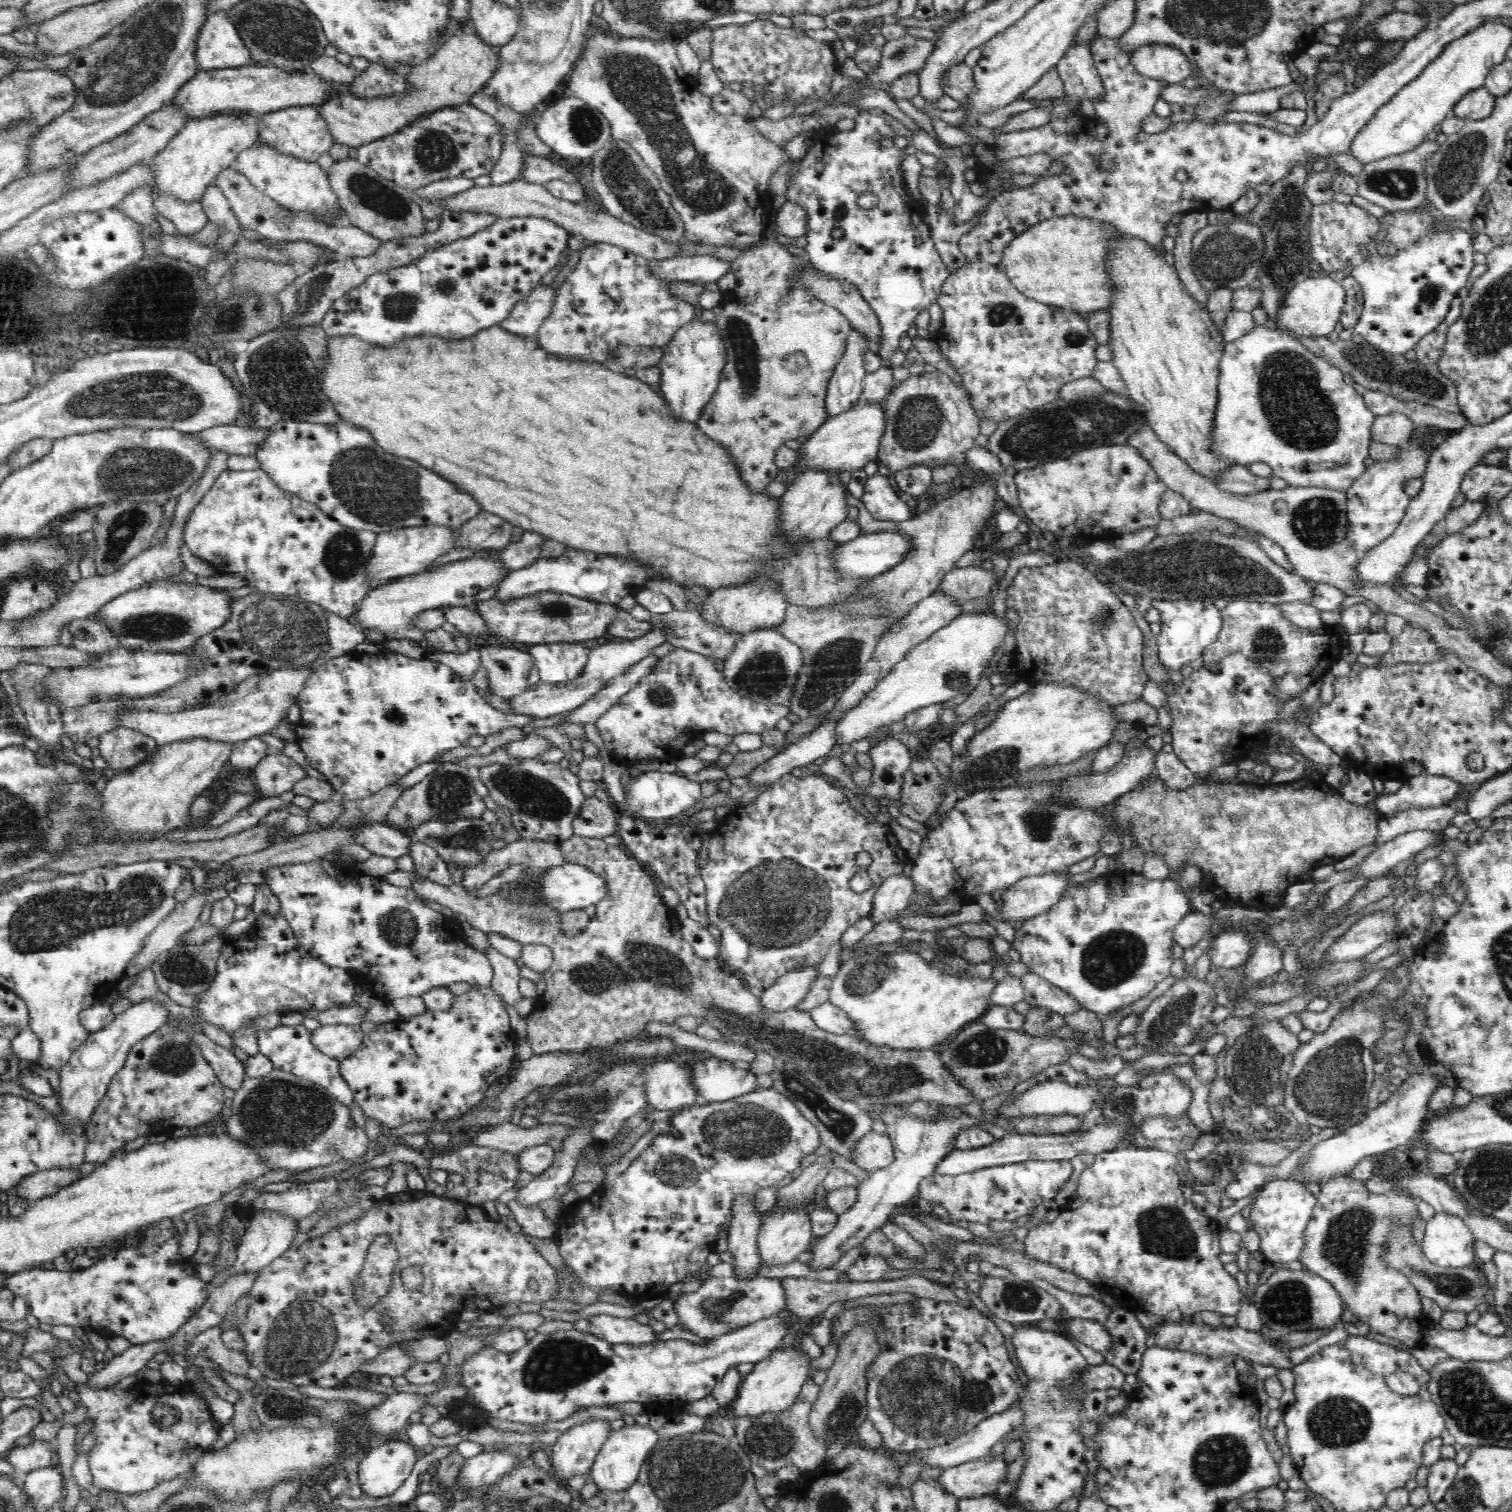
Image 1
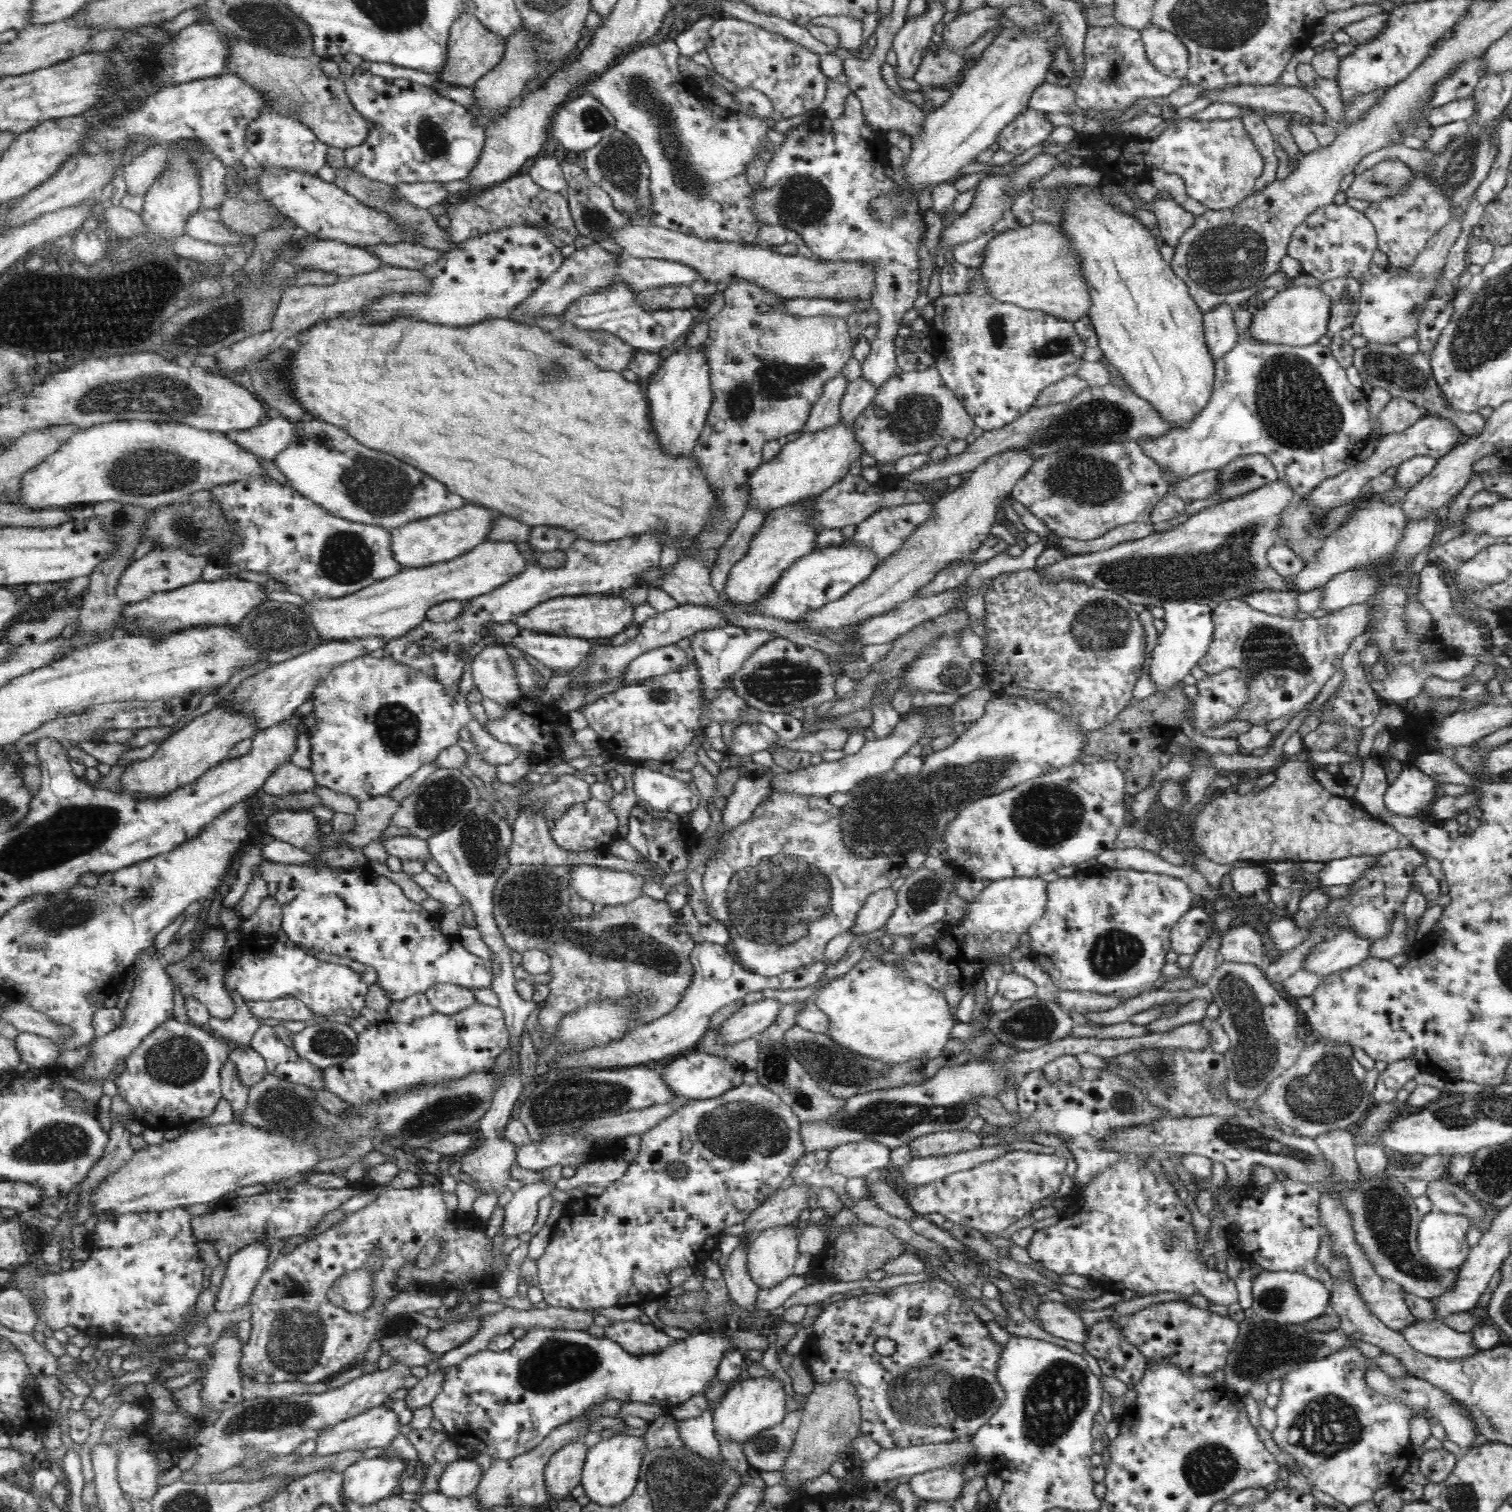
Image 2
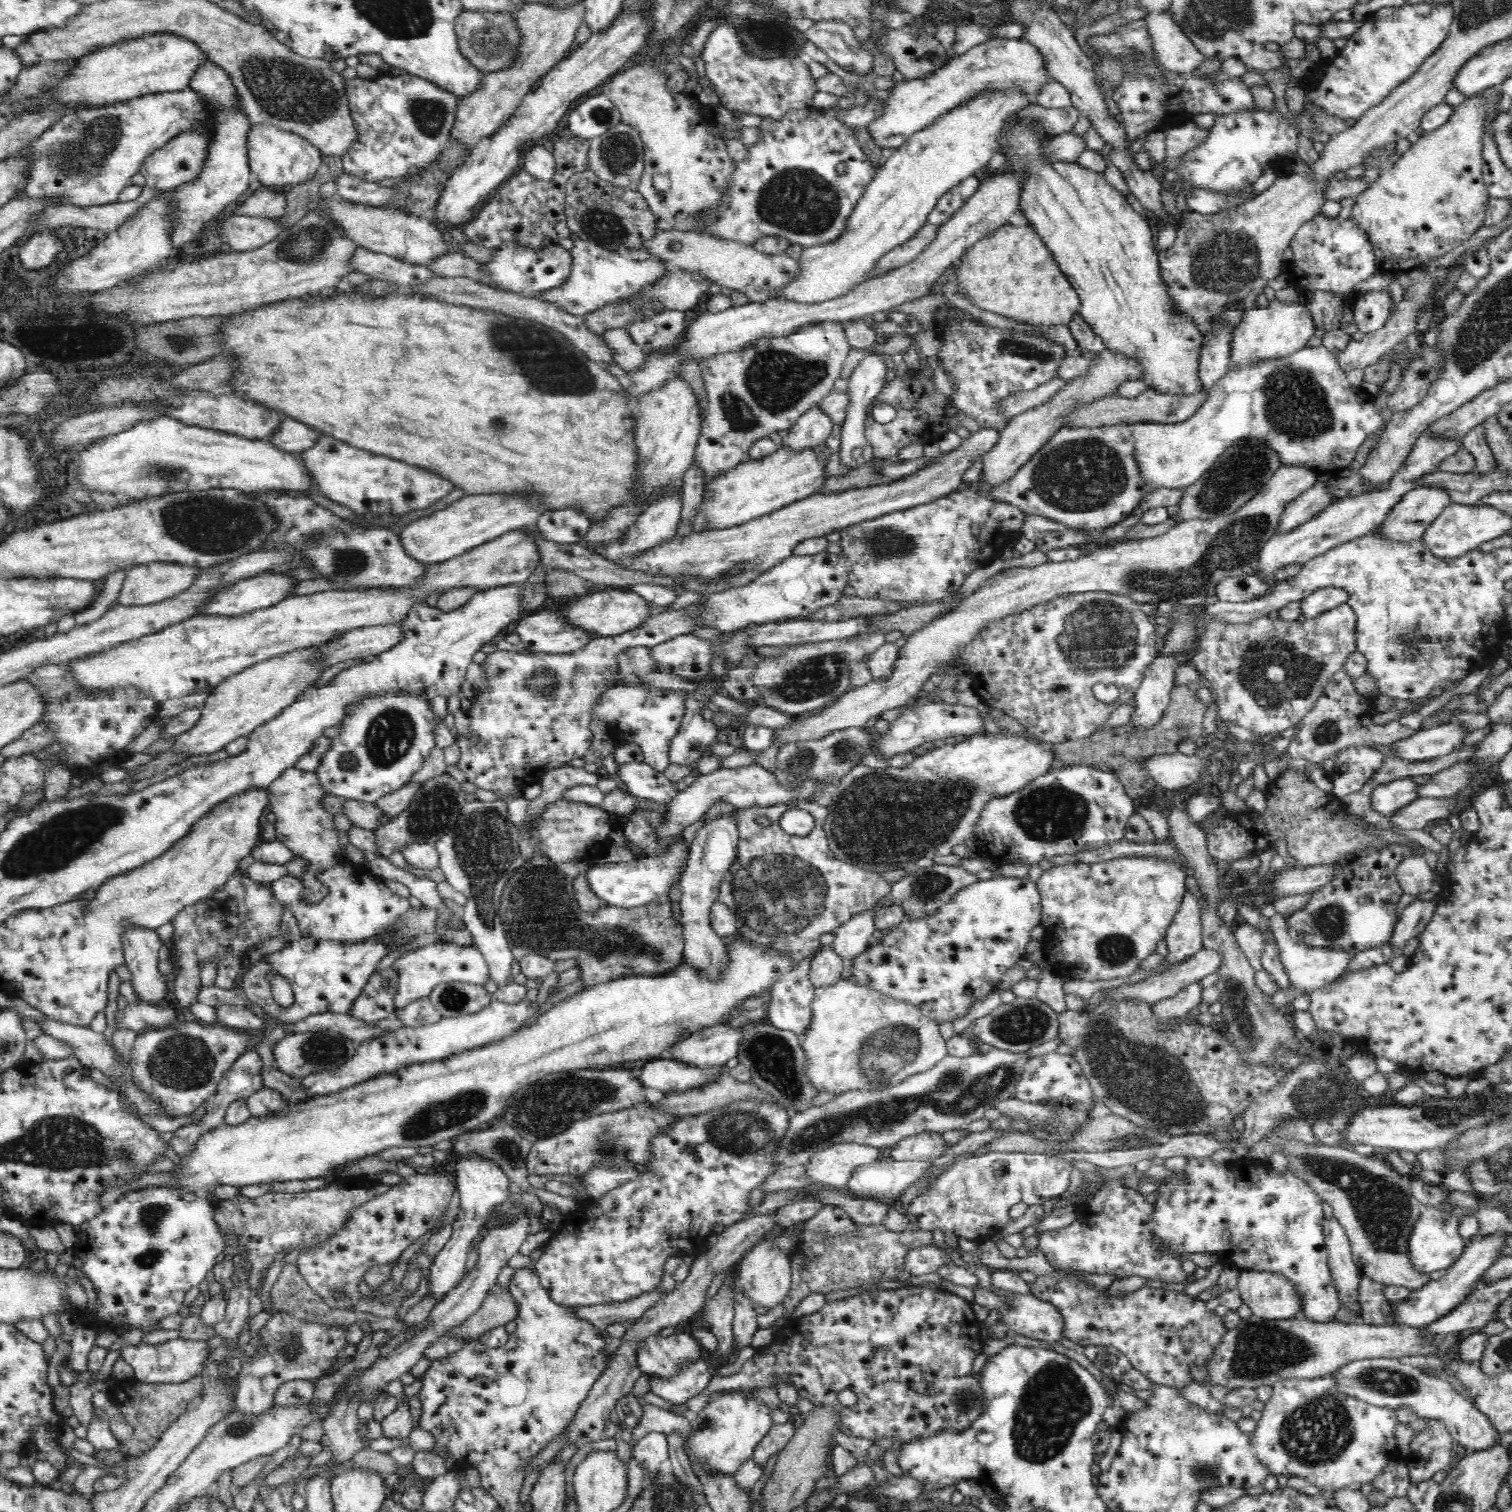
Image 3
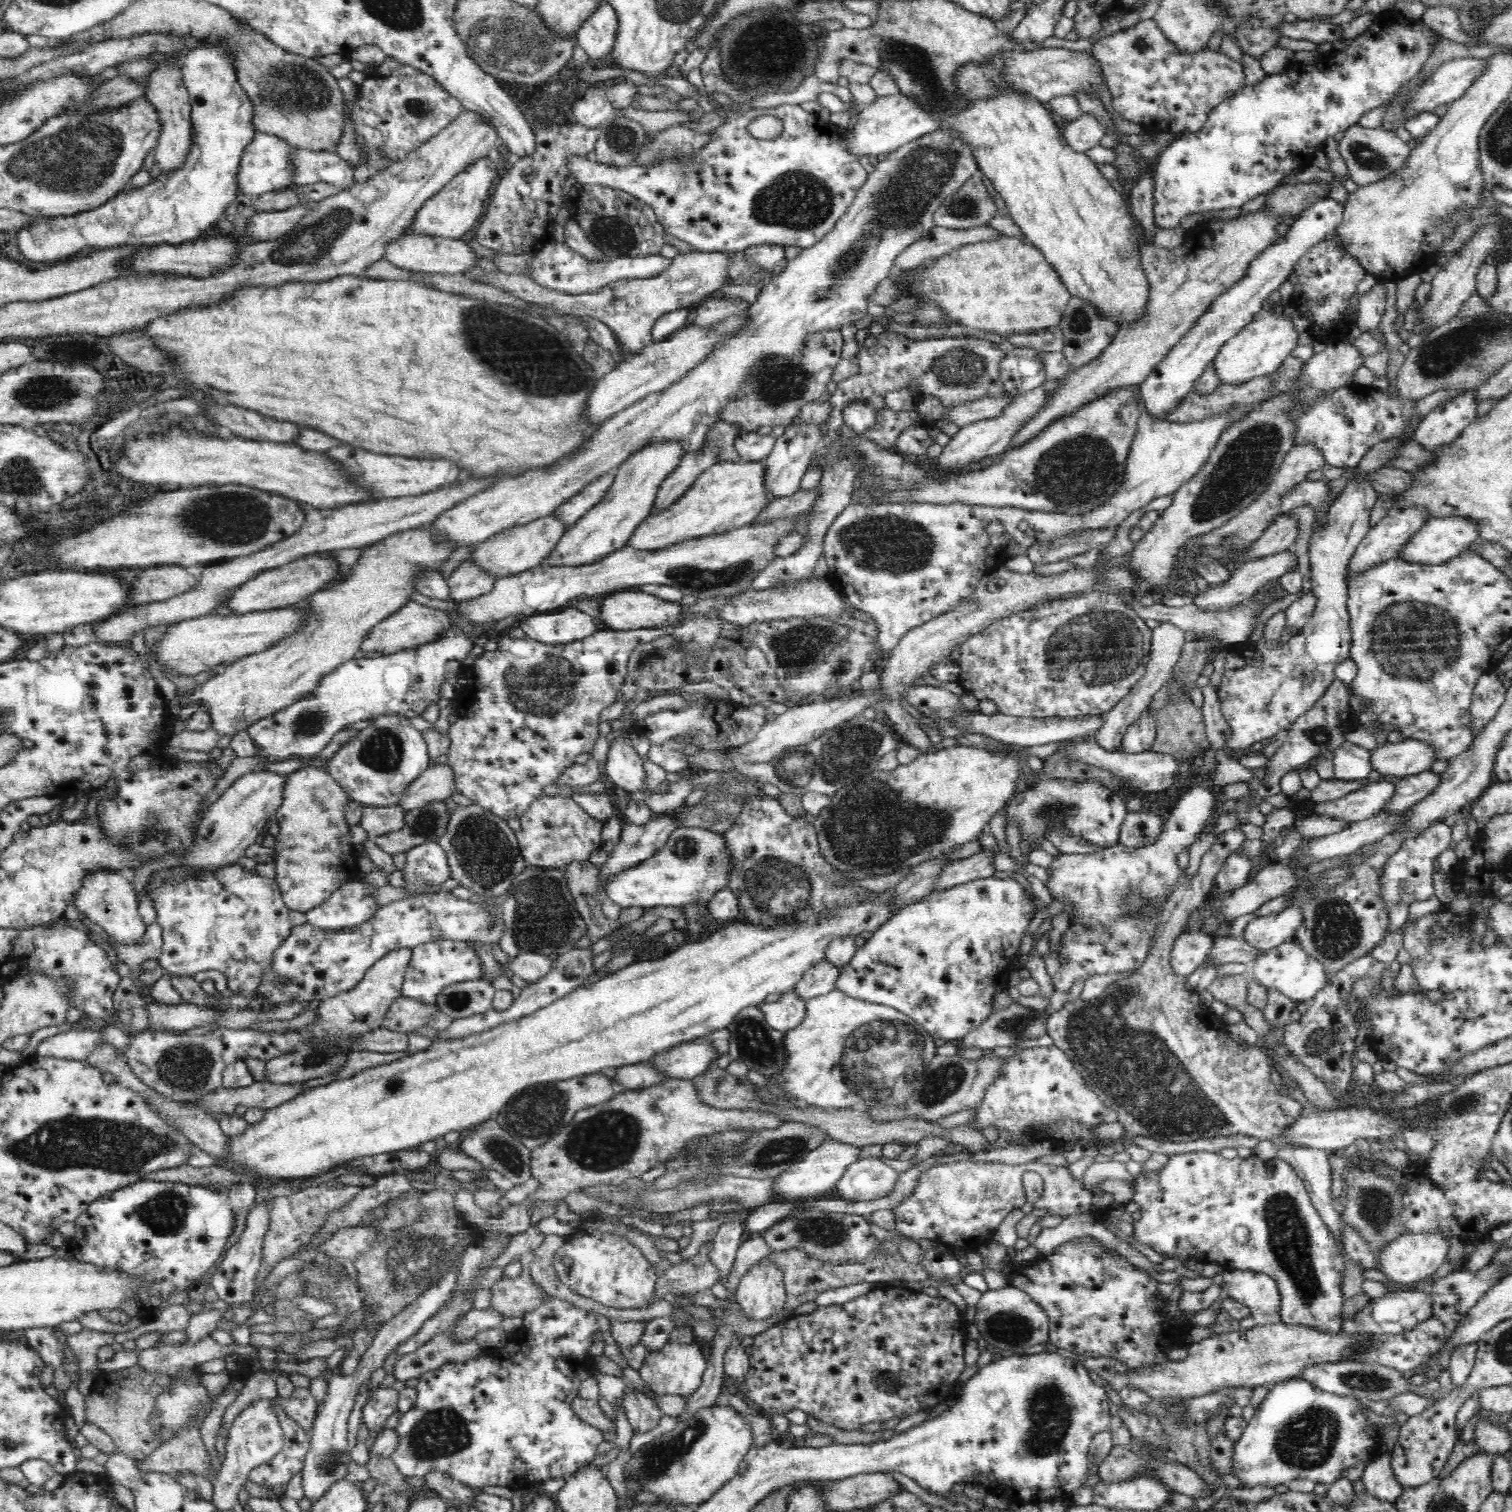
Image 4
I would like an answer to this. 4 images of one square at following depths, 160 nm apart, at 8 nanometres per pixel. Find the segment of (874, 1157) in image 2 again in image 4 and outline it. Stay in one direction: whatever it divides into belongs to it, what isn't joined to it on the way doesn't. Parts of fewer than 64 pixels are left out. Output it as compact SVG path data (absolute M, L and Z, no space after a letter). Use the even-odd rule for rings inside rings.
M834 1140L824 1142L822 1146L809 1152L800 1162L788 1168L787 1172L776 1177L776 1184L774 1184L776 1198L794 1202L822 1197L825 1192L836 1188L836 1184L844 1177L850 1164L860 1160L860 1154L862 1154L862 1147L856 1145Z

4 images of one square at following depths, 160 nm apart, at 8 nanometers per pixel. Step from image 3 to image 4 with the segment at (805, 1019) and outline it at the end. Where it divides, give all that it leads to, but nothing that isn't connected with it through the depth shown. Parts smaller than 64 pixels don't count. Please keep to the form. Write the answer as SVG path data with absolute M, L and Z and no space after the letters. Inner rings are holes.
M796 987L789 988L781 993L780 999L776 1002L759 1005L765 1014L769 1026L782 1033L788 1033L797 1028L805 1020L806 1002L804 997L796 993Z

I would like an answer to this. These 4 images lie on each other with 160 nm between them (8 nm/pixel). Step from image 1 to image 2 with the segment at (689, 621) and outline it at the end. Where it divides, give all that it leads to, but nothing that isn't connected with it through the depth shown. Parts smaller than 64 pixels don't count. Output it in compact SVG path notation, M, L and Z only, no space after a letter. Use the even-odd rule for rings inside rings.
M722 625L719 627L698 630L692 635L690 648L694 652L694 658L698 667L700 667L700 677L702 677L703 688L707 690L707 696L710 699L718 696L718 692L726 685L733 674L739 669L745 658L766 639L775 636L765 630L752 630L751 628L740 628L738 626Z

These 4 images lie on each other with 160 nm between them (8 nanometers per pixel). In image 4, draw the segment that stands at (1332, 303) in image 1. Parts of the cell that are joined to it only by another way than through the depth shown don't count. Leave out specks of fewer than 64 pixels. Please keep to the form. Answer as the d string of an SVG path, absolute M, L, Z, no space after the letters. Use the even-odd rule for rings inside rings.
M1260 309L1236 336L1233 336L1220 348L1216 358L1216 373L1222 383L1239 385L1258 376L1273 373L1286 360L1286 357L1298 346L1300 333L1292 321L1292 317L1285 313L1276 314Z

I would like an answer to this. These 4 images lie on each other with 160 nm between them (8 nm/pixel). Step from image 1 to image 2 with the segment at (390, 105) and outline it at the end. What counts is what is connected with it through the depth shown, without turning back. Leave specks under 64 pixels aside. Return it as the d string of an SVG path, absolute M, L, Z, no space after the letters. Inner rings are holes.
M463 12L450 27L445 50L446 64L436 73L437 78L445 86L476 86L476 82L500 65L505 54L505 42L503 38L492 34L475 16ZM232 37L231 60L227 72L239 74L254 87L260 87L266 93L268 104L265 110L274 109L279 113L294 115L314 129L318 139L328 146L348 149L366 142L368 134L374 128L372 121L366 119L345 91L345 83L326 77L320 69L319 57L315 60L276 56L271 50L253 46L245 40Z

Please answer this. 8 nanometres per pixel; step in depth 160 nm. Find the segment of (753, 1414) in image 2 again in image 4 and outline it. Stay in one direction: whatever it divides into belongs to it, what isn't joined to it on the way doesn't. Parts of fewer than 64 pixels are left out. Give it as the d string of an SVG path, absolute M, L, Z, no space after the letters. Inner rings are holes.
M715 1404L709 1408L698 1410L690 1420L680 1422L671 1432L654 1439L650 1444L634 1452L624 1466L625 1482L627 1482L629 1474L630 1479L644 1485L644 1491L649 1491L661 1498L663 1502L660 1504L666 1503L665 1506L686 1505L687 1507L687 1505L702 1504L709 1500L713 1493L718 1492L732 1477L736 1476L744 1456L755 1445L755 1430L745 1416L732 1406Z

